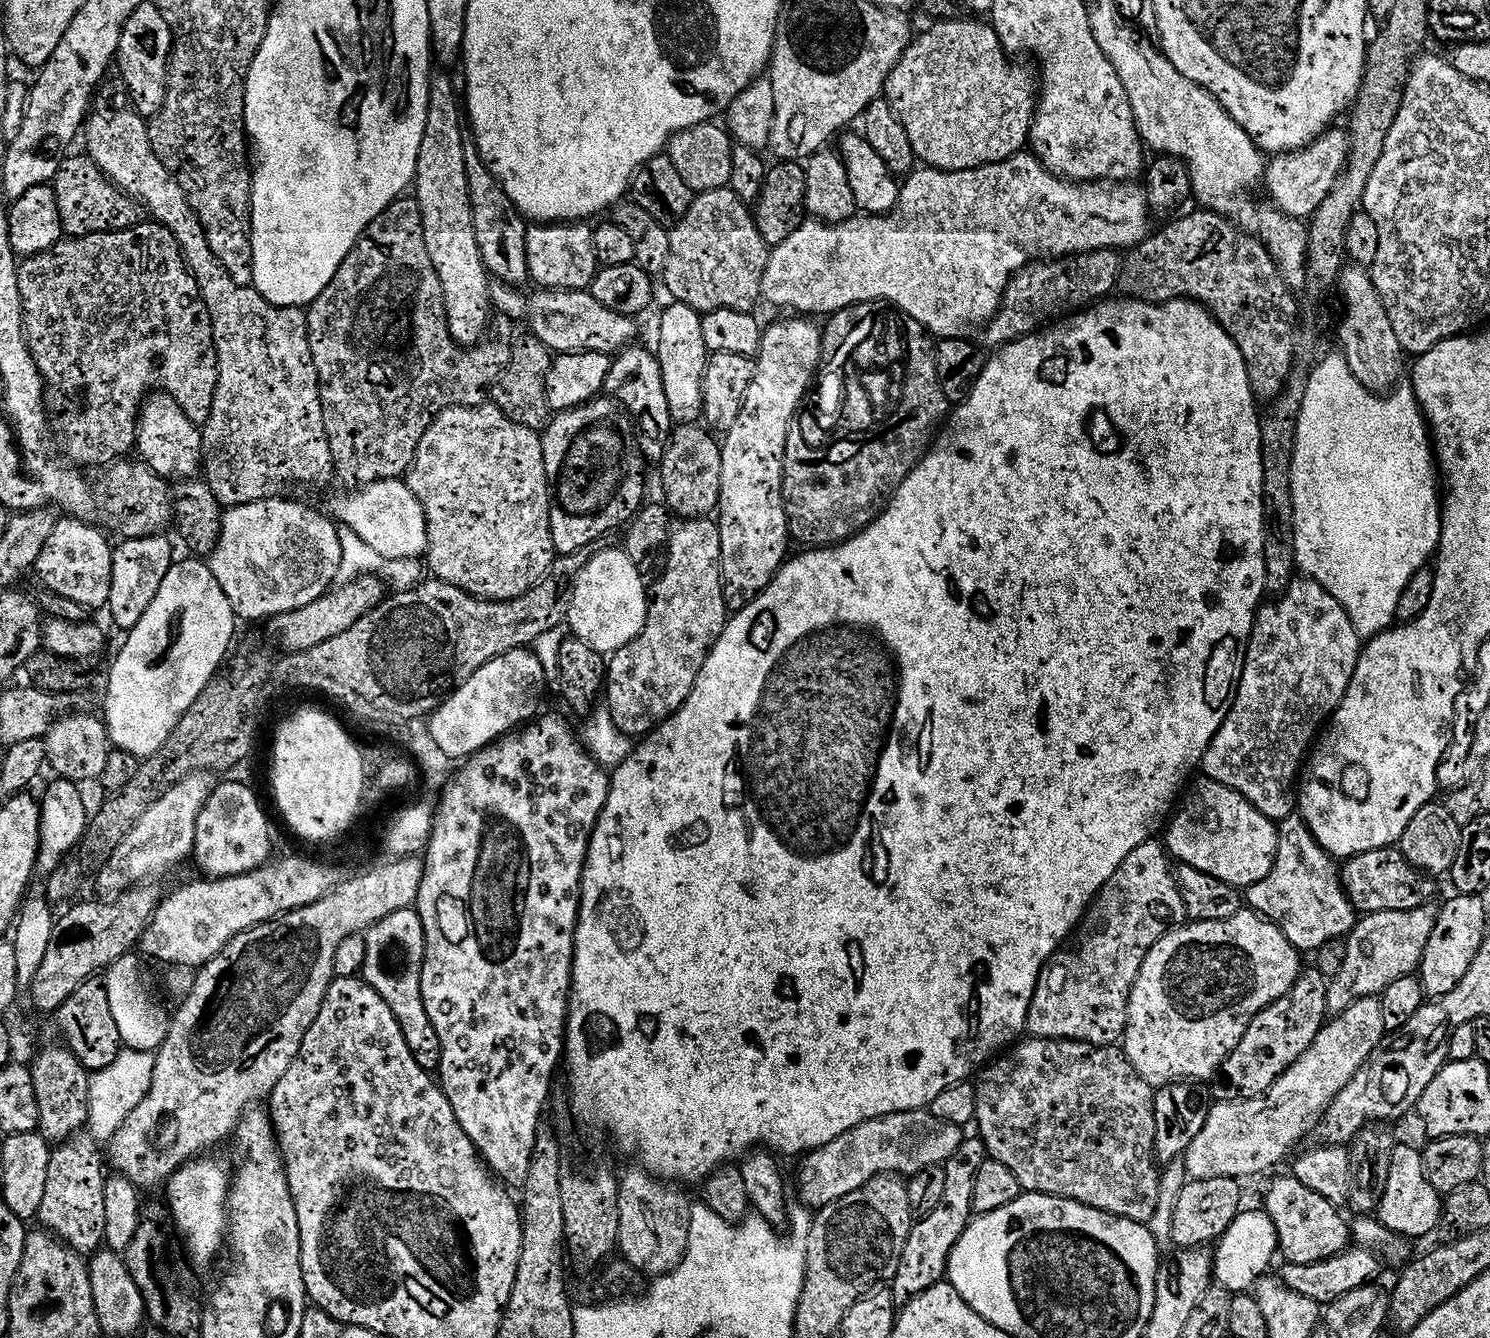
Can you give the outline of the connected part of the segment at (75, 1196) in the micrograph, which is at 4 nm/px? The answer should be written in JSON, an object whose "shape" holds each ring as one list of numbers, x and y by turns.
{"shape":[[76,1136,63,1141,52,1153,50,1170,52,1175,46,1182,45,1197,39,1213,39,1219,44,1219,49,1224,47,1227,68,1247,81,1254,92,1254,105,1243,104,1231,106,1230,105,1215,105,1188,109,1181,108,1160,105,1149,99,1142,94,1141,89,1136]]}

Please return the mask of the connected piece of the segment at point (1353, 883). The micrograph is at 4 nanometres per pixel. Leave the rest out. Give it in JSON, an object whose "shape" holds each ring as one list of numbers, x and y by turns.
{"shape":[[1373,846,1364,850,1343,865,1344,891,1348,893,1353,908,1360,914,1407,914,1419,909,1424,900,1424,892,1420,889,1421,873,1408,863,1403,852,1395,847,1382,847]]}

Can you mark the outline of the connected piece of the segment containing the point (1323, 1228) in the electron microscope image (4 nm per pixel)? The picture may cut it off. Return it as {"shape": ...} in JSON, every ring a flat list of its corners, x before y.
{"shape":[[1294,1174,1278,1176,1271,1182,1264,1210,1275,1224,1277,1247,1288,1264,1318,1264,1349,1247,1351,1225,1342,1218,1339,1207,1304,1186]]}

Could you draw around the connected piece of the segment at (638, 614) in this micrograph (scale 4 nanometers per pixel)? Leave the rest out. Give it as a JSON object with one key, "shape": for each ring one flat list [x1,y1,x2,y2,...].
{"shape":[[624,550,600,552,584,564,572,588,572,601,567,601,566,623,575,639,588,644,601,654,614,654,642,634,648,621,649,593,644,593,637,561]]}

